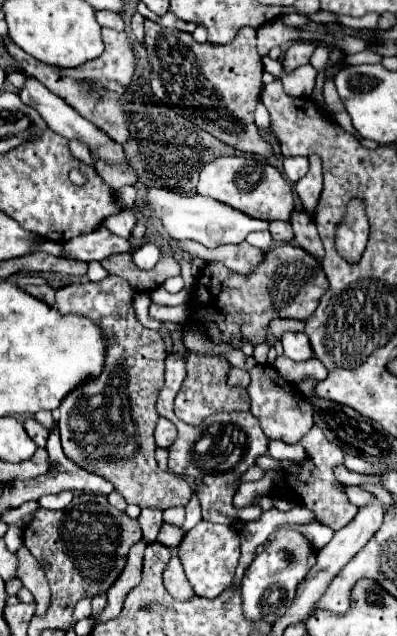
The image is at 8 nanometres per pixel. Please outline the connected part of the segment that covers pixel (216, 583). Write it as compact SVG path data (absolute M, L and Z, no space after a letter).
M200 521L184 537L178 551L180 551L180 559L182 559L182 565L184 565L186 577L188 577L190 585L194 587L194 591L200 597L214 599L222 591L226 591L230 587L232 579L234 579L234 571L236 571L238 559L240 559L240 537L236 533L236 529L230 527L230 525Z

